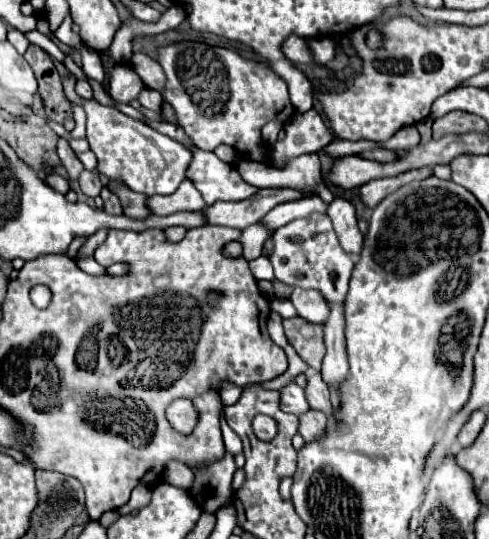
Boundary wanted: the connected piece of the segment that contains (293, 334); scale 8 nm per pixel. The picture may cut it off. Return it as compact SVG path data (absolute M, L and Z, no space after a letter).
M299 316L291 320L283 320L283 328L289 344L315 370L321 368L321 360L325 356L323 326L325 324L307 324L307 320L301 320Z

